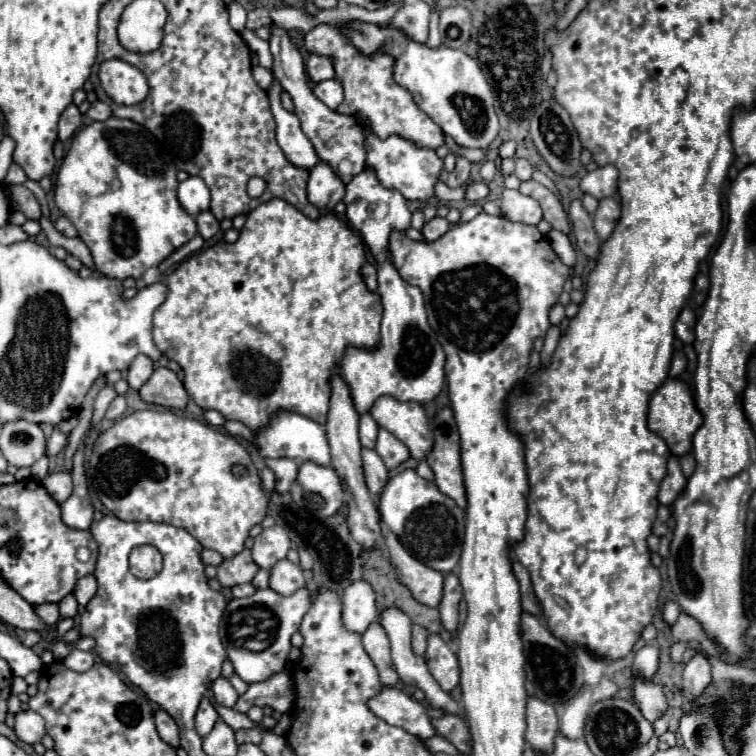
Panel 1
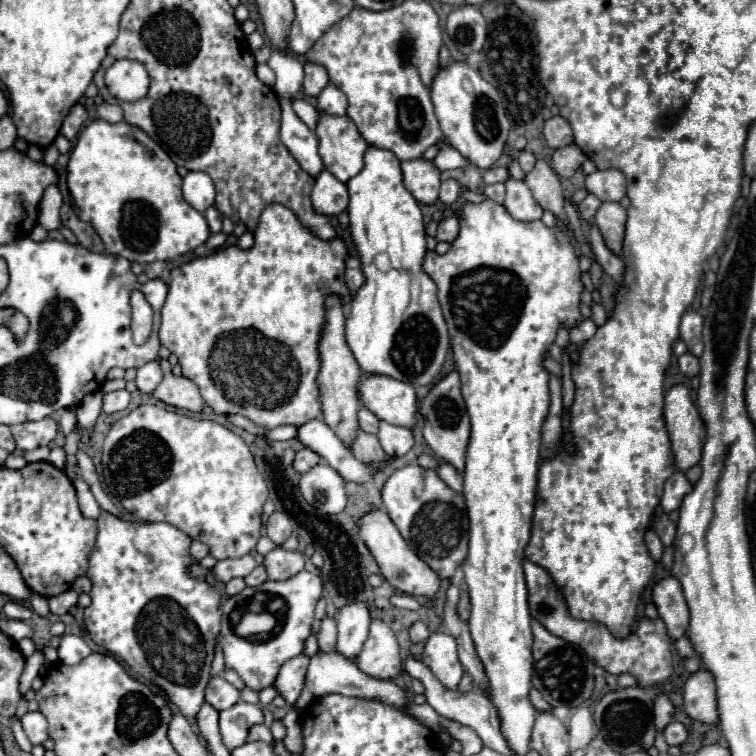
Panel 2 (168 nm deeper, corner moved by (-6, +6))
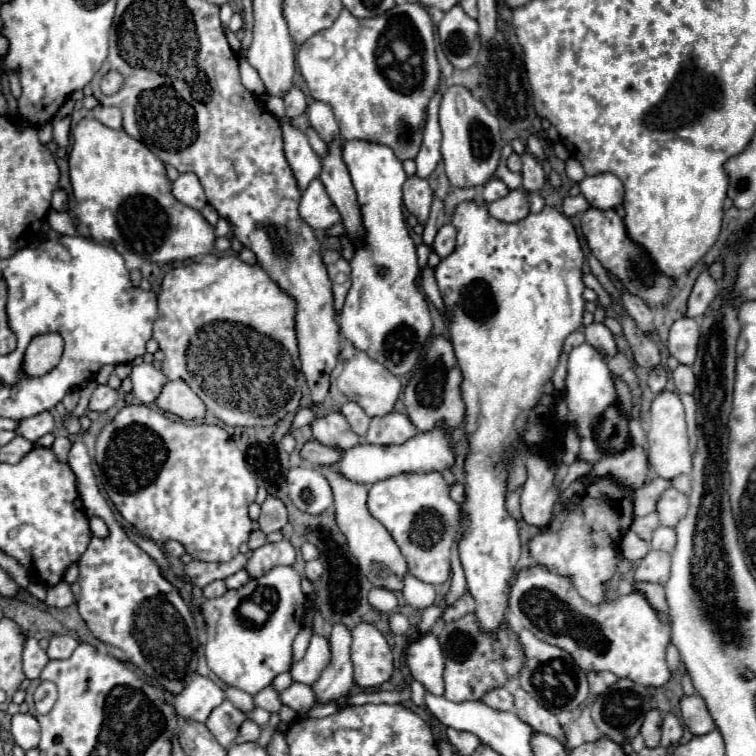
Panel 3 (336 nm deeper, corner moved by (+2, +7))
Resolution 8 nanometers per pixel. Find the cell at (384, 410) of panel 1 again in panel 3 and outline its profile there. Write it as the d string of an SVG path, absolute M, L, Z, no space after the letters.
M343 341L337 365L331 371L331 387L329 387L329 397L337 405L355 401L367 411L369 417L381 417L381 415L387 415L393 411L393 405L395 405L401 389L403 387L401 387L399 379L395 375L391 375L391 371L387 371L387 367L383 367L381 363L375 363L375 359L371 359L367 353L355 349L353 343Z

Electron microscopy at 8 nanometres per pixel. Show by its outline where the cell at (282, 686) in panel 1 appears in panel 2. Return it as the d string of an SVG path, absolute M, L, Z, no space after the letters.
M299 654L291 660L287 660L281 670L279 676L275 678L275 690L289 702L295 704L295 700L299 698L301 690L303 690L303 676L307 674L307 664L309 664L309 656Z

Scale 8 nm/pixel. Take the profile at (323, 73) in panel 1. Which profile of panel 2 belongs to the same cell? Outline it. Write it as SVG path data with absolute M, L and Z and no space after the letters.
M307 62L305 64L305 80L303 80L303 90L307 96L319 96L319 92L329 84L327 70L321 64Z

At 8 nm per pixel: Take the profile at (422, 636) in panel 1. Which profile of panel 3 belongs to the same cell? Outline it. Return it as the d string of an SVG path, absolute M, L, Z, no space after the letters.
M393 613L393 615L389 617L389 627L391 627L393 633L405 635L405 633L409 631L409 621L407 621L407 617L405 617L403 613Z

